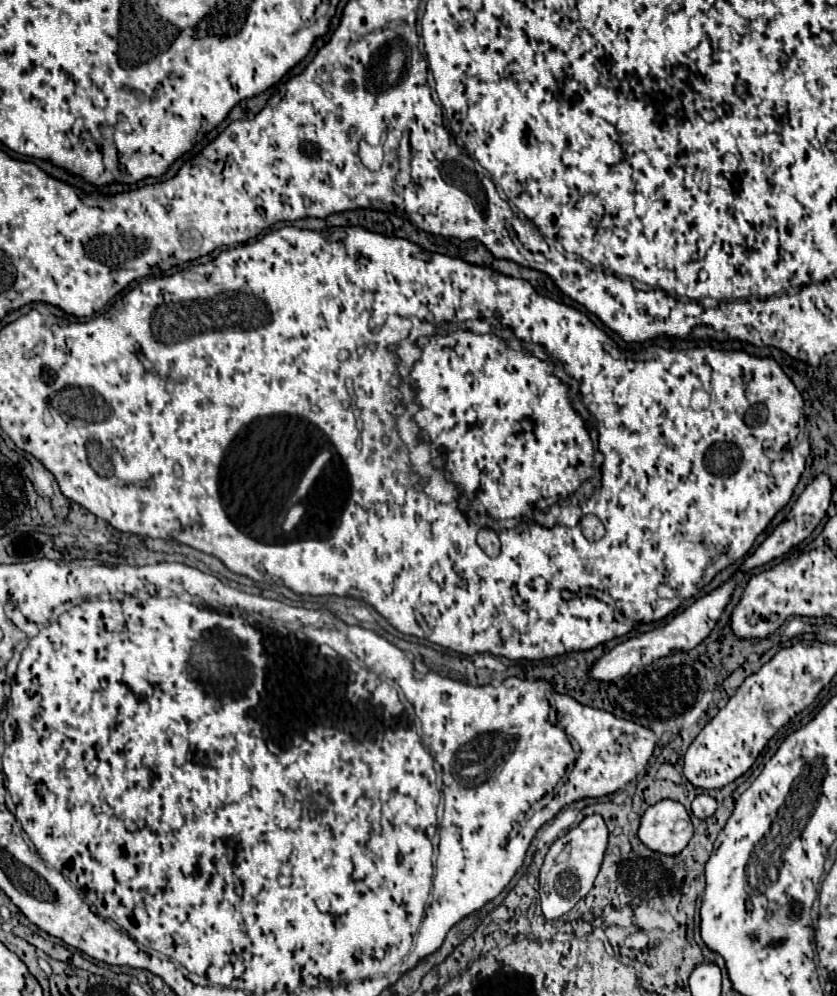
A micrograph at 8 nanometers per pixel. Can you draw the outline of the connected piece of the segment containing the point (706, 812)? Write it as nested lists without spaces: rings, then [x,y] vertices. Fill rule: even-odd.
[[[699,794],[699,796],[693,800],[691,810],[693,810],[693,814],[695,814],[697,818],[709,818],[709,816],[715,814],[717,802],[715,802],[715,798],[709,796],[709,794]]]

